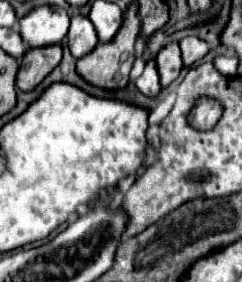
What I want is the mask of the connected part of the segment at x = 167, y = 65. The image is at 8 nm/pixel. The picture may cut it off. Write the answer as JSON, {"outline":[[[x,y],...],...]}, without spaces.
{"outline":[[[167,43],[159,53],[157,53],[157,69],[159,69],[159,77],[161,77],[161,85],[167,87],[169,83],[173,83],[183,67],[181,63],[181,51],[179,51],[179,43]]]}

